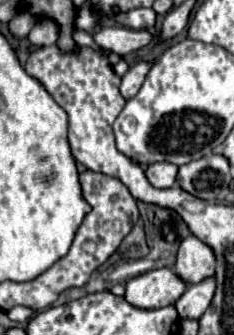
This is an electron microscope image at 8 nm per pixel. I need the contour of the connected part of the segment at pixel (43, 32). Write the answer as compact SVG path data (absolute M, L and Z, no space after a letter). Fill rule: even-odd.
M43 20L43 22L35 24L35 28L29 32L27 38L33 46L51 46L51 44L57 42L59 34L57 34L57 28L55 28L53 22L49 24L47 20Z

